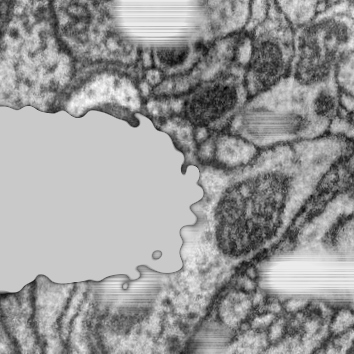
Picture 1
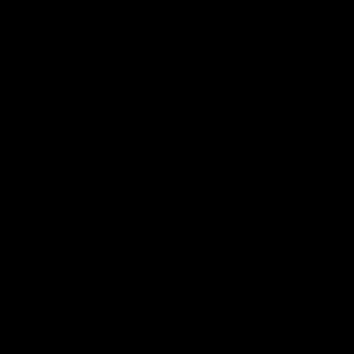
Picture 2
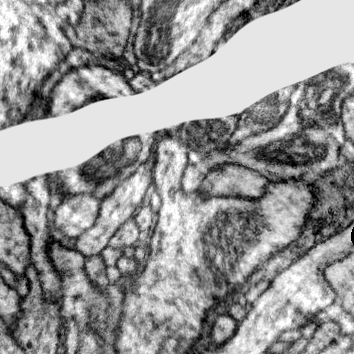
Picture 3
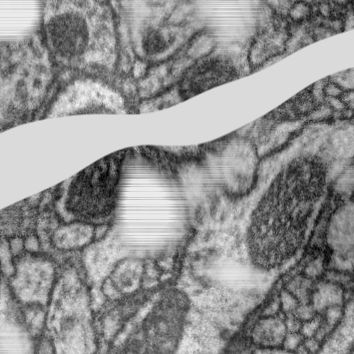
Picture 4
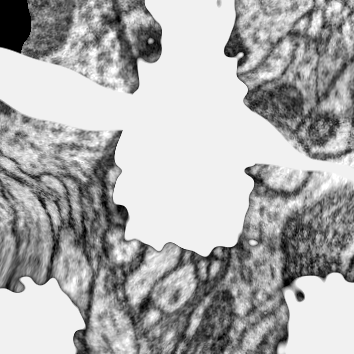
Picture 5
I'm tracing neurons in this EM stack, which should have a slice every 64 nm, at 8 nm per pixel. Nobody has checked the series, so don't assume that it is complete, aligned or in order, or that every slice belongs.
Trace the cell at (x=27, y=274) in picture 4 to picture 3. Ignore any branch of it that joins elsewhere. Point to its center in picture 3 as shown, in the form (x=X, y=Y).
(x=7, y=245)

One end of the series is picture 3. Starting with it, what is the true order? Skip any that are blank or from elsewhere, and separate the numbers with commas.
3, 1, 5, 4

